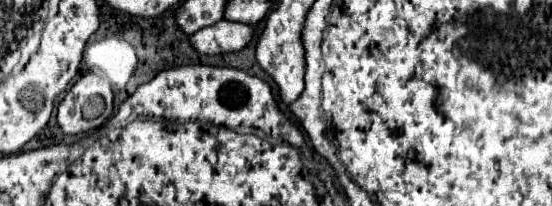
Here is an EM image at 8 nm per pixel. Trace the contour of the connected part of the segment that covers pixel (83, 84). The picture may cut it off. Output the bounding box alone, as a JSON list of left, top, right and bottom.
[57,72,113,134]

